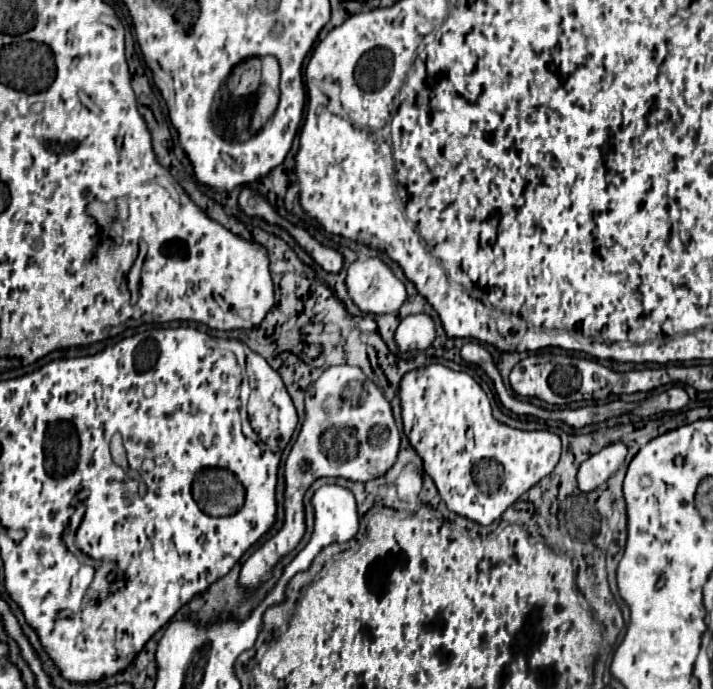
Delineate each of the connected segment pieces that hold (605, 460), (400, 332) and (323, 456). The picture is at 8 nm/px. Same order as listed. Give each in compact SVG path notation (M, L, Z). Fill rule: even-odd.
M622 441L610 443L598 453L590 455L578 469L580 491L588 493L600 487L612 473L618 471L618 467L624 463L624 457L626 457L626 445Z
M428 313L408 315L400 321L396 329L396 343L400 351L414 351L414 349L428 349L436 337L434 319Z
M334 365L328 367L314 383L310 383L310 387L306 389L306 419L302 423L302 429L290 449L290 455L286 459L286 467L284 467L284 481L286 481L286 489L284 489L284 525L282 529L270 537L266 543L262 543L242 565L240 571L240 583L248 589L256 589L262 581L266 581L272 573L272 567L278 563L278 559L286 553L290 553L298 541L302 539L304 531L306 531L306 523L304 523L304 515L300 515L300 501L306 493L306 489L318 479L318 477L344 477L350 481L368 481L374 477L384 475L396 461L398 455L398 447L400 447L400 433L396 429L394 417L392 417L392 409L388 405L388 401L384 399L382 391L364 375L362 369L354 367L354 365Z

